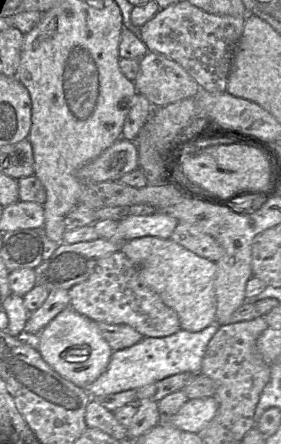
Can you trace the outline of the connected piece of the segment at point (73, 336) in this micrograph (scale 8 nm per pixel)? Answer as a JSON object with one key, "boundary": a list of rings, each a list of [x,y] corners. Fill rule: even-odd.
{"boundary":[[[70,306],[57,314],[31,340],[44,361],[62,377],[81,388],[87,387],[105,371],[113,353],[102,337],[97,322],[79,314]]]}

